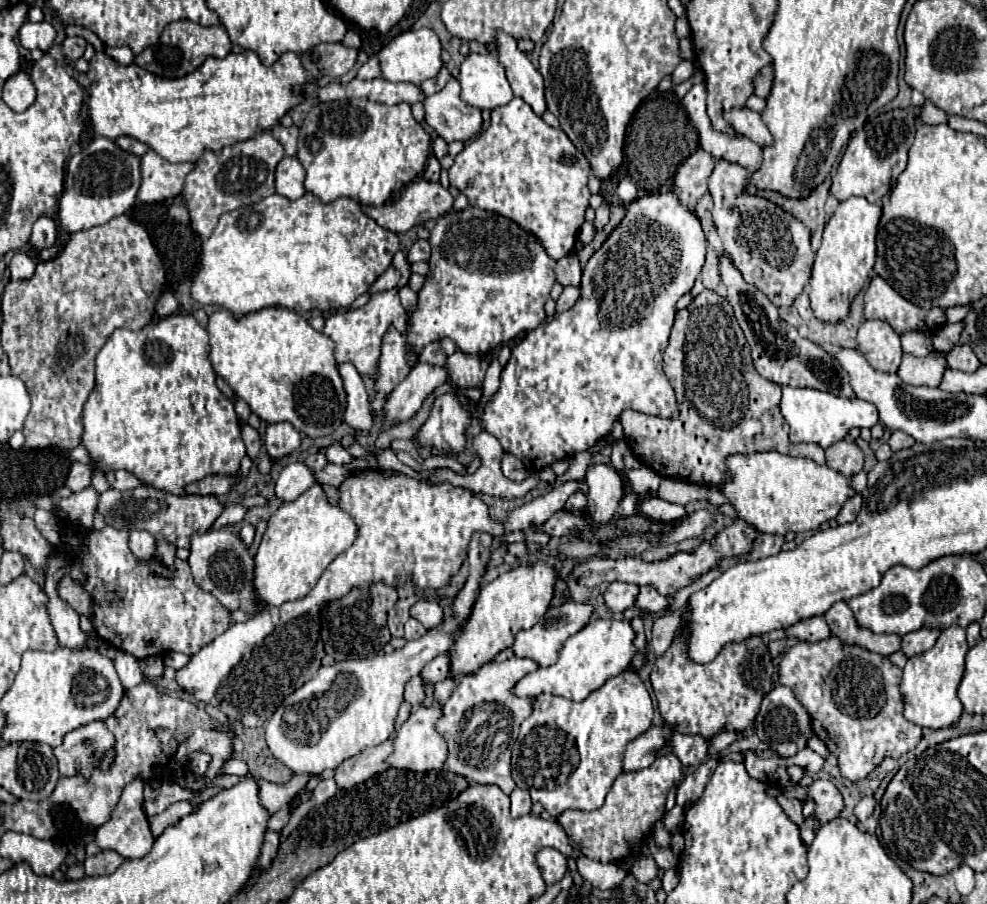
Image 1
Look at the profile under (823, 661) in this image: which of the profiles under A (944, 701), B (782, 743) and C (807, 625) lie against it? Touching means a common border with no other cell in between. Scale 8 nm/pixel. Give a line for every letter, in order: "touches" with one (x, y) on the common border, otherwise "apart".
A: touches (902, 704)
B: touches (802, 705)
C: touches (812, 641)

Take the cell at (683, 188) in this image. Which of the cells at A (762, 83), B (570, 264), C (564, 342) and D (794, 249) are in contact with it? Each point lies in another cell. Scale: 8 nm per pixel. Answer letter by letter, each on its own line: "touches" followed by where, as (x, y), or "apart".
A: apart
B: apart
C: touches (679, 199)
D: touches (710, 175)

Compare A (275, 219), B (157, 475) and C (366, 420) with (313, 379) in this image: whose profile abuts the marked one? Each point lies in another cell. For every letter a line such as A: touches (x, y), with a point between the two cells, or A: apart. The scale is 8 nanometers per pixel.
A: touches (261, 309)
B: touches (209, 352)
C: touches (345, 393)

